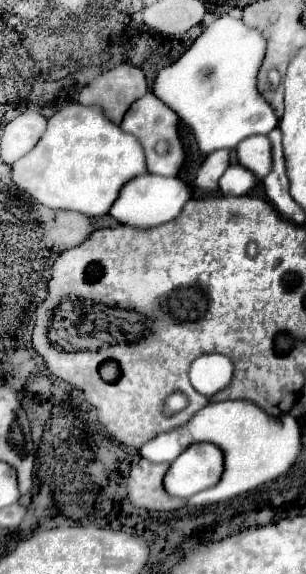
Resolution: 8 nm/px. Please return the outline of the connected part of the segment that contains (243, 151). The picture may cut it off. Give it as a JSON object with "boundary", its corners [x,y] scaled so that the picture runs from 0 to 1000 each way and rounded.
{"boundary":[[[820,235],[775,253],[781,287],[827,298],[846,312],[879,301],[886,287],[886,249],[866,235]]]}

